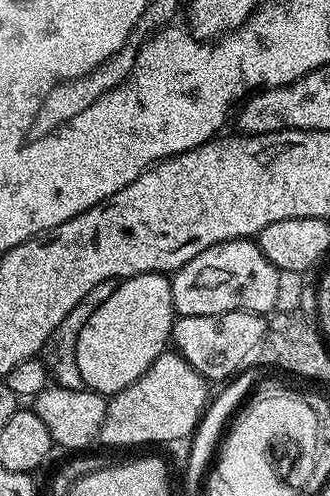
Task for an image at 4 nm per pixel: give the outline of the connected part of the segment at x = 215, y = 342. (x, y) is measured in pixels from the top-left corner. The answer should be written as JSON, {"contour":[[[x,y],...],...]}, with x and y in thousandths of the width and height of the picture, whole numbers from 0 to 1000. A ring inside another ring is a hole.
{"contour":[[[709,625],[645,637],[542,637],[518,663],[527,704],[618,766],[673,772],[727,752],[736,728],[794,700],[812,643],[752,625]]]}

